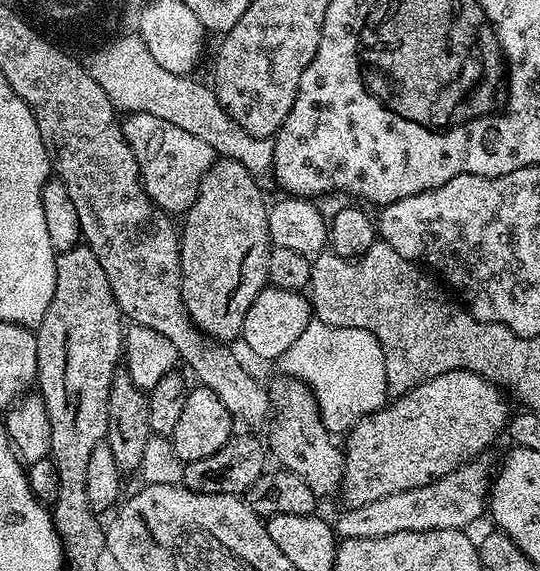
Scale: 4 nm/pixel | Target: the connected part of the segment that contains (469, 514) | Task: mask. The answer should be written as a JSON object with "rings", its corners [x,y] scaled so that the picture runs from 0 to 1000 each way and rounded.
{"rings":[[[874,802],[861,813],[850,814],[848,820],[841,820],[831,830],[824,830],[817,837],[807,841],[796,841],[787,851],[772,851],[765,858],[743,858],[735,865],[720,865],[713,872],[698,872],[698,879],[683,879],[676,886],[667,890],[643,890],[635,893],[622,911],[617,911],[617,926],[622,940],[633,942],[635,946],[674,946],[676,942],[713,942],[720,935],[739,935],[743,932],[793,932],[794,928],[831,928],[833,925],[848,925],[852,928],[870,926],[870,918],[885,907],[887,902],[896,902],[898,891],[906,883],[906,856],[913,839],[913,820],[894,807],[894,802]]]}

